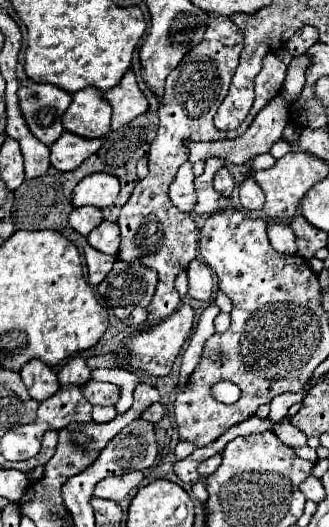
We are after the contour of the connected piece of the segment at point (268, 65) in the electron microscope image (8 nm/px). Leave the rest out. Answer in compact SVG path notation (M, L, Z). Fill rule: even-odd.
M209 17L205 37L199 45L195 45L181 63L169 73L165 83L165 95L159 101L159 129L157 137L151 143L149 151L149 175L139 181L129 201L123 205L119 215L119 229L121 229L121 247L119 257L123 261L141 261L143 265L151 267L159 275L159 285L149 303L149 319L147 325L159 323L161 319L169 317L179 303L181 297L175 291L175 277L189 267L189 263L197 255L197 227L189 213L181 213L169 199L169 185L177 173L177 169L187 161L189 147L187 143L197 141L217 141L217 139L235 139L245 133L245 129L253 123L257 113L281 93L281 85L285 81L287 65L277 59L275 53L263 57L263 85L261 91L255 95L255 103L247 119L235 131L219 131L213 125L213 117L217 107L227 95L229 81L235 73L239 53L243 49L243 35L241 29L229 17Z

